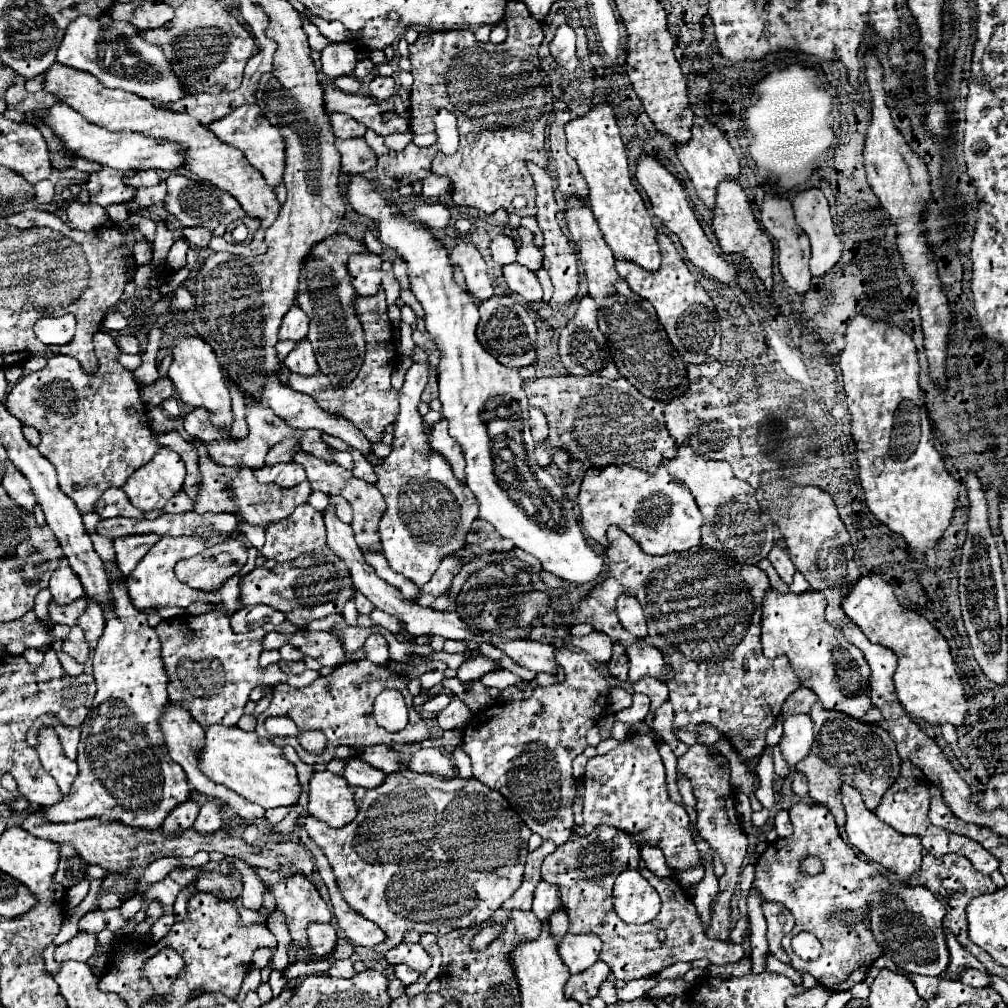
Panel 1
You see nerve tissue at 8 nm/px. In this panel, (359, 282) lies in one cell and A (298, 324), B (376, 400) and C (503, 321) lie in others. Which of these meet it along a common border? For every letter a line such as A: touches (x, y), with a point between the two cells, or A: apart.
A: apart
B: touches (368, 295)
C: apart

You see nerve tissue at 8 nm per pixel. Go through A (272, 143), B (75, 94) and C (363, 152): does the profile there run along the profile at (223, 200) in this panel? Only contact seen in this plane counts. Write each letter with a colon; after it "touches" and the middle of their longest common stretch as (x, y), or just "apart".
A: apart
B: touches (225, 191)
C: apart

